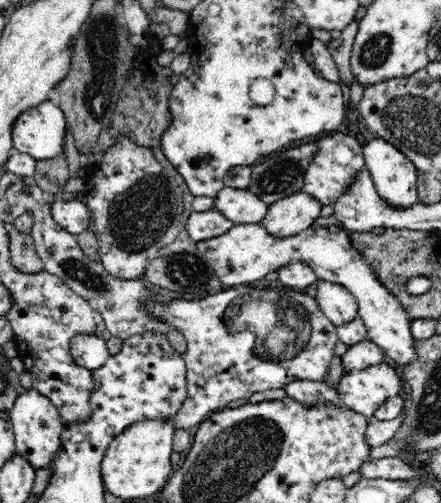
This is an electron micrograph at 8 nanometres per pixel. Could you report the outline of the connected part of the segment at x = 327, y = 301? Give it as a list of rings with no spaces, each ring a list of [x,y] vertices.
[[[319,279],[315,299],[334,326],[352,322],[359,316],[359,302],[344,286]]]

